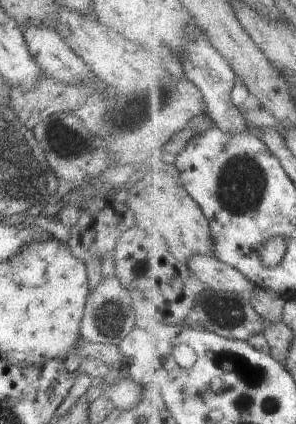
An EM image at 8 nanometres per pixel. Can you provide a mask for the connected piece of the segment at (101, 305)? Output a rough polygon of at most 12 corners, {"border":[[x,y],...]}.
{"border":[[117,276],[90,290],[80,326],[121,346],[143,324]]}

